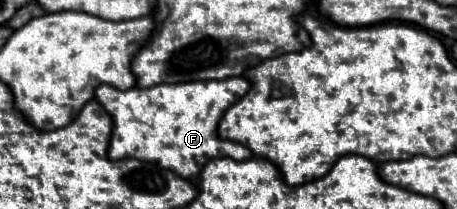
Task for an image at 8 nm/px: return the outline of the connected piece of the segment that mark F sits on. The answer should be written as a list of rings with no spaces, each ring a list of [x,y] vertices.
[[[243,76],[205,82],[157,84],[149,88],[135,86],[129,90],[101,84],[95,90],[95,98],[113,116],[113,134],[107,156],[111,160],[137,158],[143,162],[155,162],[191,182],[199,180],[199,174],[209,160],[225,156],[233,160],[249,160],[253,158],[249,148],[223,140],[217,132],[225,110],[243,98],[249,88],[251,82]]]

